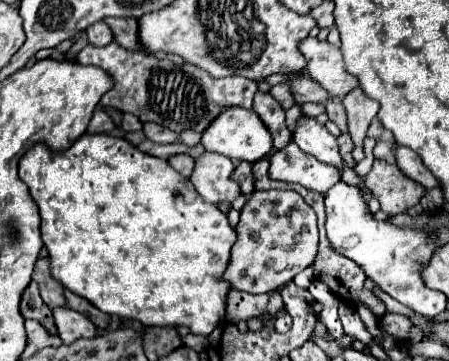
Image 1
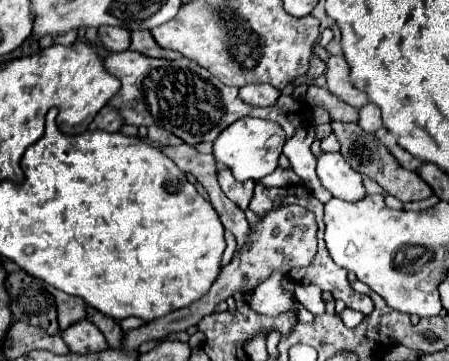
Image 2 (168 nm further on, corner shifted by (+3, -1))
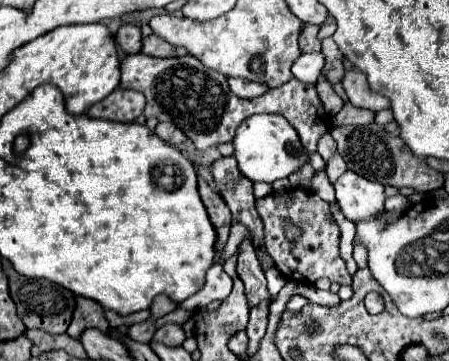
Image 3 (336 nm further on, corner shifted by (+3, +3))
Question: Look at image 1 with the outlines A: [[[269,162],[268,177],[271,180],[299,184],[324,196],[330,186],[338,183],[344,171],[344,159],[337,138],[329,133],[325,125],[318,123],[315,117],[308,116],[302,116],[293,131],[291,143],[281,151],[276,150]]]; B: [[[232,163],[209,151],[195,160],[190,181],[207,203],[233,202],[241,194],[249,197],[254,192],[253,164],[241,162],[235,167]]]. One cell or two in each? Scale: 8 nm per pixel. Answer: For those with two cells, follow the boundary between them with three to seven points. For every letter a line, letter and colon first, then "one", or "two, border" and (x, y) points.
A: two, border (291, 141), (319, 161), (331, 165), (340, 174)
B: two, border (235, 167), (231, 171), (229, 178), (237, 185), (241, 193)

